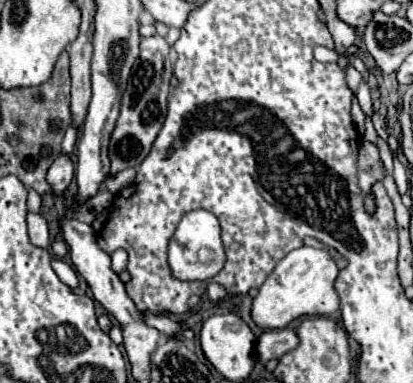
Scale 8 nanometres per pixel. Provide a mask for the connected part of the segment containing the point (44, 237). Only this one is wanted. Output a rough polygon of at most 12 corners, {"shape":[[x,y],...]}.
{"shape":[[28,215],[28,235],[36,247],[50,249],[48,225]]}

